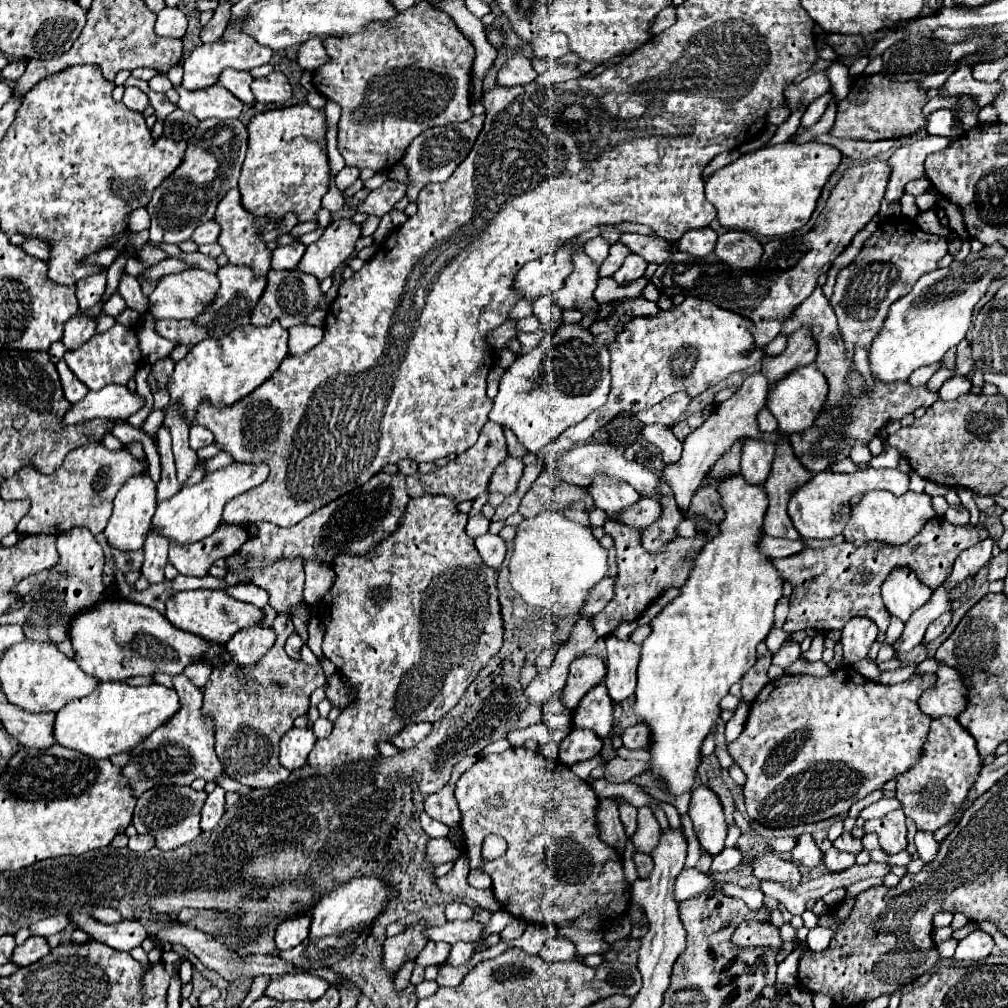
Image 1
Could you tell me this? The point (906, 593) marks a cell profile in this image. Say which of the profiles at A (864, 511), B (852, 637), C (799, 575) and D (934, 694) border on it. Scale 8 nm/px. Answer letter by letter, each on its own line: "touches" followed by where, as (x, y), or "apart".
A: apart
B: apart
C: touches (887, 578)
D: apart

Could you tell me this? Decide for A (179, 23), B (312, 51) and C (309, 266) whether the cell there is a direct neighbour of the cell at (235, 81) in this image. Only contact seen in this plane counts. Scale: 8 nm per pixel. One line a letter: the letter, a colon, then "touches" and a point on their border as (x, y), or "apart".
A: apart
B: apart
C: apart

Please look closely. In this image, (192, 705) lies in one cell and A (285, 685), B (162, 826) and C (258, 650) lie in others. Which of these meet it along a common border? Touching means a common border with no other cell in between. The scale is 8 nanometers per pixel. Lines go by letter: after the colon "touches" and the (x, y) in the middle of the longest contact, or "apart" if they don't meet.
A: touches (214, 730)
B: touches (162, 785)
C: apart

